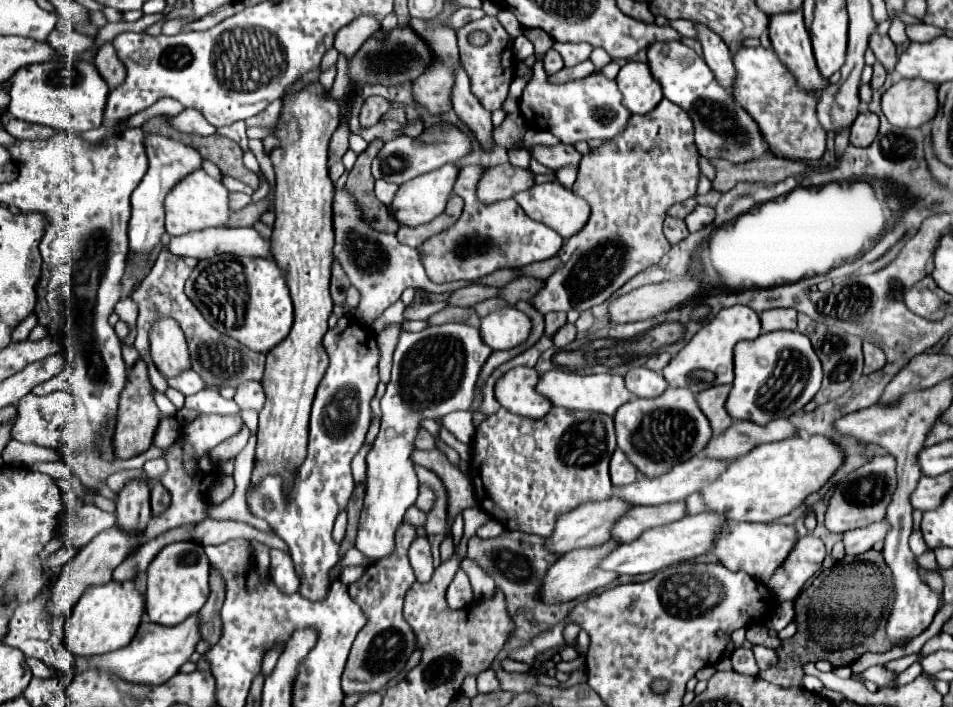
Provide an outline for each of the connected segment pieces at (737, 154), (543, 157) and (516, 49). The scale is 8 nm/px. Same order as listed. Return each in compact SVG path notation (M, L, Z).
M680 41L652 43L648 47L648 65L654 79L662 85L664 97L680 105L690 115L700 155L706 159L722 157L730 163L748 163L768 153L768 143L758 123L746 113L746 109L734 105L732 93L716 81L712 69L702 57L696 55L694 49L682 45Z
M558 143L558 145L552 145L552 147L532 145L528 151L538 163L542 163L542 165L554 169L554 171L568 165L568 163L578 165L580 159L582 159L582 155L572 145L566 145L566 143Z
M520 35L513 41L513 53L518 59L523 61L535 53L534 45L524 35Z

